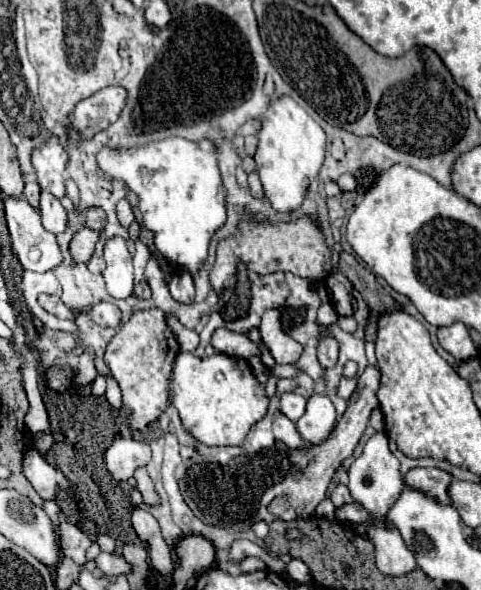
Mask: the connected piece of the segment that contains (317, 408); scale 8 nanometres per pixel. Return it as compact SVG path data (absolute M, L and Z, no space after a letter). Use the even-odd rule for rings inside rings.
M312 395L308 399L306 413L296 423L296 429L304 437L304 441L308 441L308 443L320 443L320 439L328 439L328 431L332 431L334 425L336 425L336 411L334 411L332 401L326 395Z

